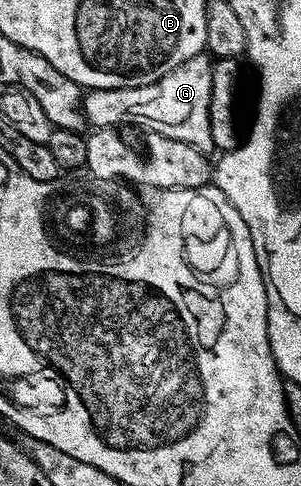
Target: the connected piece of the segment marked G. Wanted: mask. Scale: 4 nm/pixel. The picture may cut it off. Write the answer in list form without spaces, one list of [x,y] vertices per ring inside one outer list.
[[[203,52],[192,56],[192,60],[184,60],[184,64],[172,68],[168,76],[160,76],[160,80],[147,86],[86,90],[82,100],[82,112],[91,127],[150,126],[146,128],[151,134],[192,144],[192,148],[209,155],[214,150],[212,128],[208,124],[208,112],[212,104],[213,67],[211,55]]]

